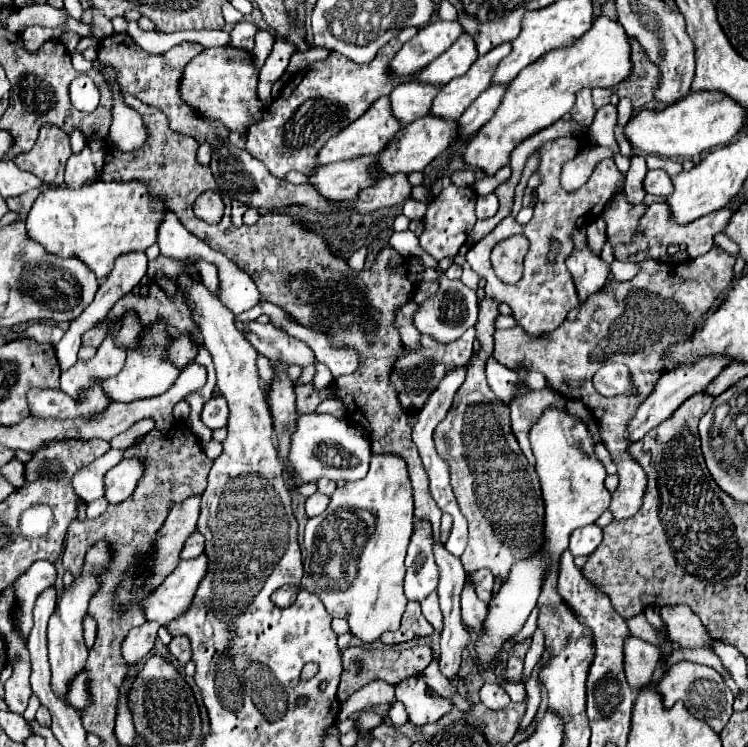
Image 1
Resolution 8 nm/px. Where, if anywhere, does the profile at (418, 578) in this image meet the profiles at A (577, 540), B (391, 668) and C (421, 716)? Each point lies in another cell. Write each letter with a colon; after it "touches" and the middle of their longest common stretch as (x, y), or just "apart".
A: apart
B: apart
C: apart

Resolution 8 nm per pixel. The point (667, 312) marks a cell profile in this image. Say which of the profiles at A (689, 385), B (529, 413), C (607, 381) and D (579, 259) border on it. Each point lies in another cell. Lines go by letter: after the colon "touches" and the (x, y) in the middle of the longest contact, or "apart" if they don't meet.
A: touches (637, 408)
B: touches (556, 392)
C: touches (617, 394)
D: touches (596, 291)

